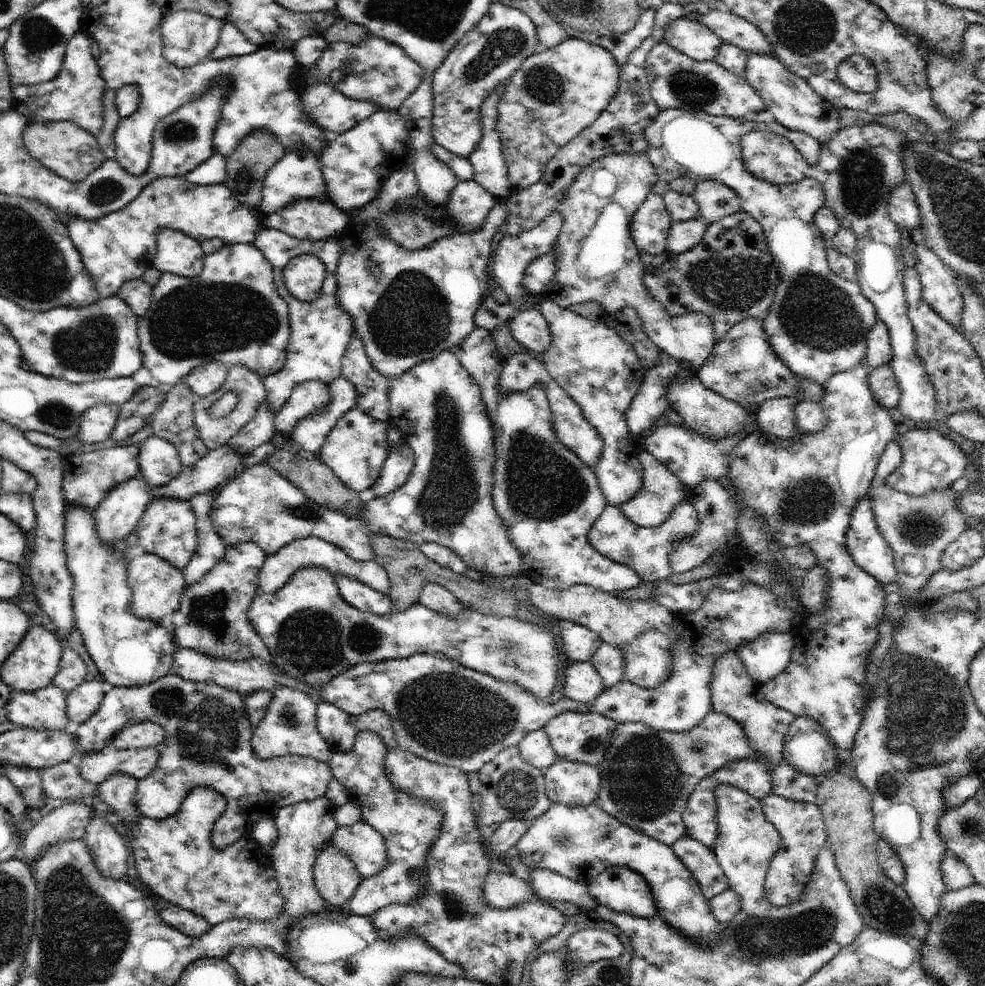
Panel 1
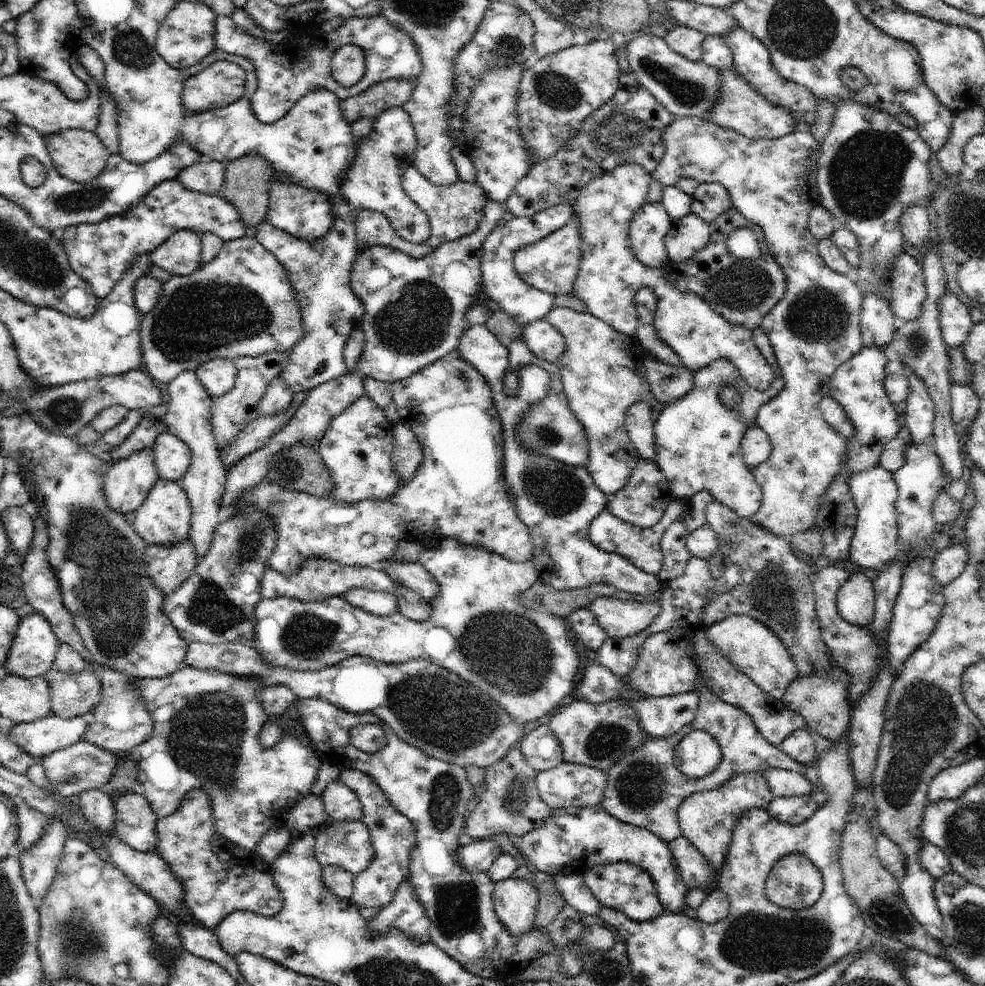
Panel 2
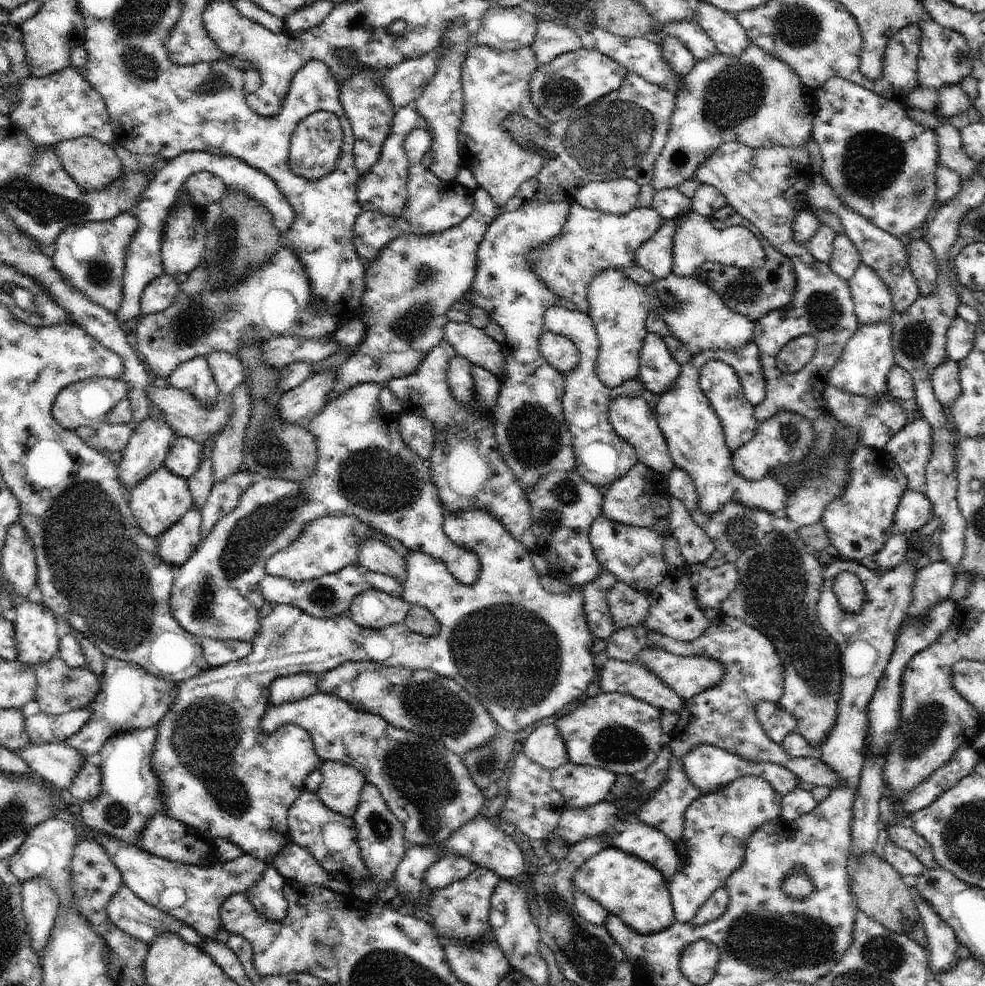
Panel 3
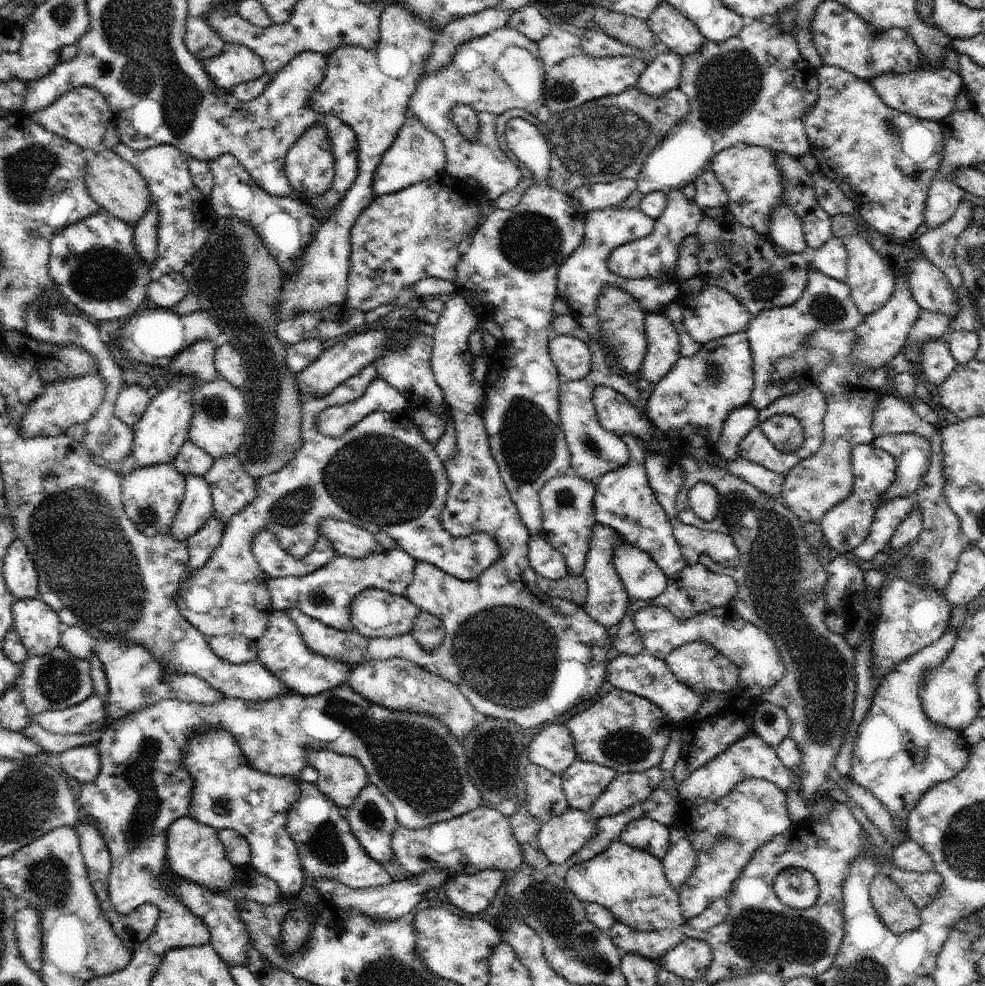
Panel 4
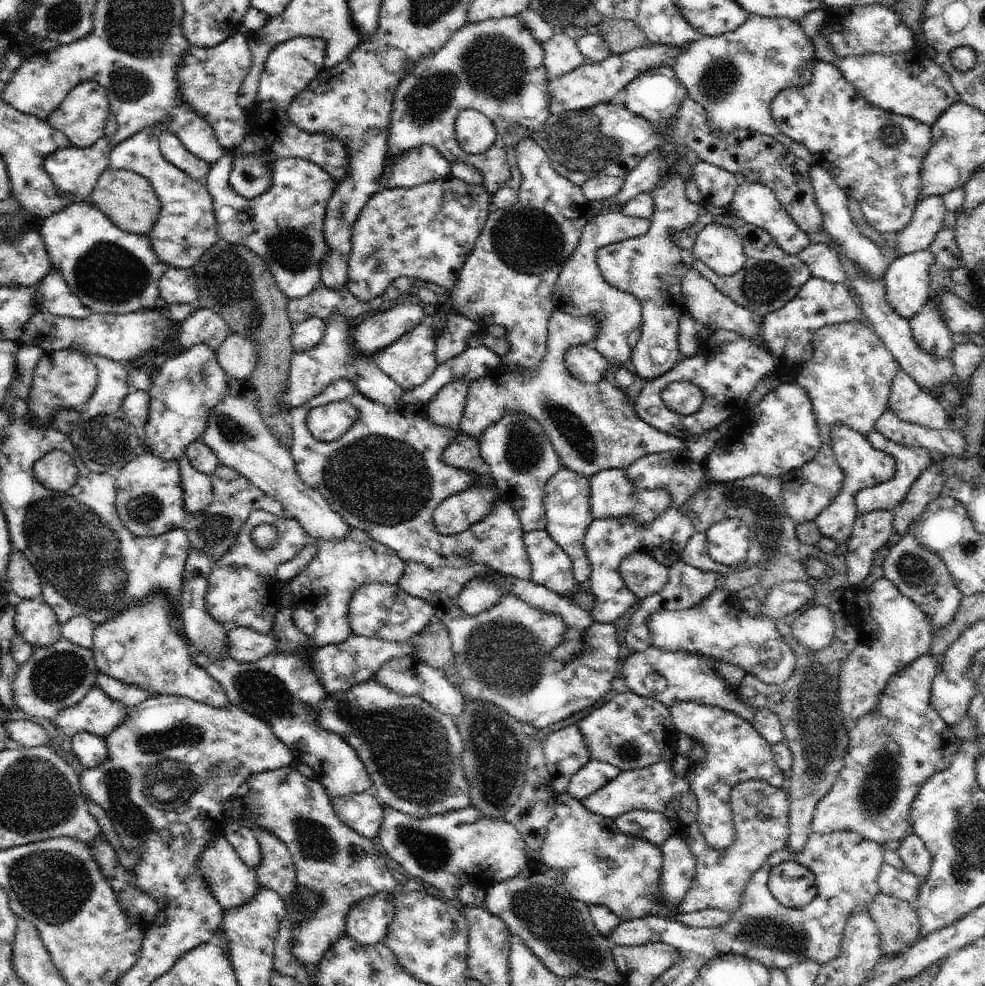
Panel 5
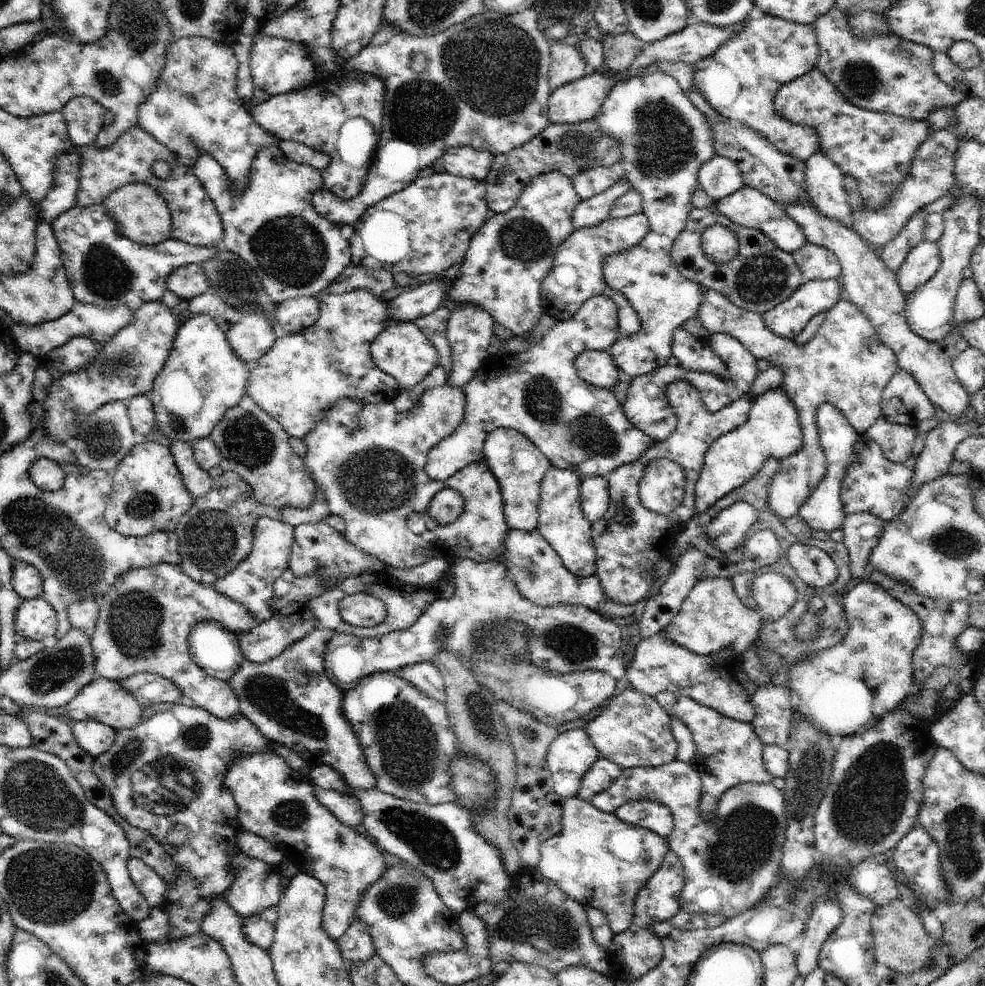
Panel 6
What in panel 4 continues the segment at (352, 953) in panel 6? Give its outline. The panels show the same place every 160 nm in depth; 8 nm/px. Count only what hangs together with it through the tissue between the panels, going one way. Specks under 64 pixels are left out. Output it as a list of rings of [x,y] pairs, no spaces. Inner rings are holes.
[[[428,870],[424,874],[413,875],[399,882],[393,881],[388,885],[378,887],[367,887],[366,889],[352,889],[342,882],[323,880],[316,882],[316,888],[321,896],[331,898],[338,908],[346,910],[358,910],[366,914],[370,920],[380,920],[380,922],[394,922],[398,918],[403,918],[415,907],[421,906],[425,899],[425,894],[432,888],[440,888],[449,880],[446,870]]]

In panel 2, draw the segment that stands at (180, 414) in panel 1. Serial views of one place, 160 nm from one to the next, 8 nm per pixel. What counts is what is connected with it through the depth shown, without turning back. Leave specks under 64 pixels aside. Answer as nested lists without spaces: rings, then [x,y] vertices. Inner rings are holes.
[[[194,370],[182,372],[172,382],[168,383],[166,396],[167,411],[160,417],[160,422],[166,427],[166,432],[184,440],[192,450],[192,462],[186,477],[188,478],[188,500],[191,505],[191,526],[189,538],[196,546],[196,554],[201,558],[208,552],[216,526],[220,524],[223,512],[220,510],[220,498],[224,494],[226,471],[220,458],[222,452],[212,435],[212,396],[206,392],[202,382],[198,380]]]

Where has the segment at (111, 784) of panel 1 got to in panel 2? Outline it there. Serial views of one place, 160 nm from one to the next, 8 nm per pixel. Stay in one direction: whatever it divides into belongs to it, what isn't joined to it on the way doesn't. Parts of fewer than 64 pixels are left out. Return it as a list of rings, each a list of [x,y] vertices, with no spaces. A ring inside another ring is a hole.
[[[139,789],[124,794],[112,794],[116,814],[113,834],[134,850],[153,852],[158,846],[156,824],[159,819]]]

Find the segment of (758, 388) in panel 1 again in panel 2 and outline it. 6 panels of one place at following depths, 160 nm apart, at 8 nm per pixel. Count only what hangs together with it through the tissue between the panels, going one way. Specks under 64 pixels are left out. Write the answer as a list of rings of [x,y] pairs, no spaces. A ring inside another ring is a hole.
[[[755,331],[755,344],[774,372],[772,384],[766,390],[749,386],[730,360],[720,358],[694,372],[692,390],[684,398],[666,404],[655,422],[656,463],[672,486],[675,499],[686,501],[702,490],[710,493],[715,503],[731,509],[741,518],[756,514],[762,506],[762,488],[756,483],[752,471],[744,464],[740,442],[748,426],[755,426],[759,409],[776,397],[784,388],[784,380],[770,345],[768,336]],[[732,384],[742,392],[740,404],[724,408],[718,394],[720,386]]]

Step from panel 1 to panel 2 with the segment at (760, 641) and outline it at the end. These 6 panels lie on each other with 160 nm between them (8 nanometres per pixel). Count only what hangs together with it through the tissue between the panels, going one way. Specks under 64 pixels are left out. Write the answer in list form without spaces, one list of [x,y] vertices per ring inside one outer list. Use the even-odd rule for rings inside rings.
[[[732,614],[706,630],[706,640],[710,640],[710,644],[714,644],[716,650],[724,654],[724,658],[728,658],[728,662],[746,675],[755,687],[774,700],[781,700],[788,686],[798,677],[796,664],[792,662],[792,656],[789,656],[784,642],[780,642],[772,630],[750,616]]]

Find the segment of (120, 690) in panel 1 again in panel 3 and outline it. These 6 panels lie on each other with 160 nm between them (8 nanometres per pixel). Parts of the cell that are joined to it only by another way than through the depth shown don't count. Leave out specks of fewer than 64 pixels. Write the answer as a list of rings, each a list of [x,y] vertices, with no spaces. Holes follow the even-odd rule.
[[[473,509],[472,511],[464,511],[463,513],[456,513],[448,515],[445,514],[445,521],[443,524],[443,531],[447,537],[459,547],[472,551],[480,561],[480,572],[476,582],[471,585],[460,582],[457,578],[452,576],[452,573],[447,569],[444,561],[432,555],[411,551],[405,556],[407,568],[407,581],[404,584],[402,598],[409,603],[426,607],[432,611],[436,620],[440,623],[440,630],[438,634],[432,636],[424,636],[420,633],[415,633],[410,630],[403,622],[385,626],[383,629],[371,629],[370,627],[364,628],[357,625],[349,616],[348,612],[336,615],[332,618],[318,618],[304,612],[297,606],[292,606],[286,603],[276,604],[270,601],[264,601],[264,604],[259,610],[260,630],[252,640],[251,653],[239,661],[232,661],[228,664],[219,667],[208,667],[206,670],[201,670],[198,674],[191,676],[187,681],[177,686],[177,695],[174,697],[173,703],[169,706],[167,713],[160,719],[157,724],[159,733],[157,734],[154,752],[151,756],[151,767],[153,773],[159,778],[161,785],[159,791],[161,795],[159,798],[163,803],[162,814],[170,817],[171,819],[183,822],[190,826],[190,828],[200,829],[211,840],[215,839],[228,839],[231,840],[236,846],[240,847],[243,853],[252,855],[254,858],[260,859],[268,864],[275,859],[275,856],[291,842],[288,838],[288,825],[287,816],[291,804],[301,795],[305,790],[305,778],[321,766],[323,760],[316,754],[315,746],[313,745],[313,738],[309,732],[298,724],[286,723],[277,728],[270,734],[265,733],[261,729],[261,718],[265,713],[265,708],[269,706],[269,692],[271,684],[278,677],[285,677],[288,675],[295,675],[298,673],[314,673],[320,676],[334,670],[338,665],[344,664],[348,661],[376,661],[382,663],[387,667],[408,667],[412,670],[428,669],[441,674],[442,676],[454,679],[462,688],[466,689],[474,698],[477,698],[489,714],[492,715],[494,721],[501,731],[510,732],[522,735],[522,730],[536,724],[542,718],[548,718],[556,712],[560,712],[566,704],[570,704],[581,696],[588,685],[595,681],[598,675],[599,664],[595,656],[590,652],[592,648],[591,639],[593,636],[587,625],[587,618],[584,614],[584,593],[583,588],[576,588],[568,594],[553,595],[544,590],[540,586],[539,574],[536,572],[536,565],[532,560],[532,554],[529,550],[505,529],[505,526],[495,519],[490,513],[483,509]]]

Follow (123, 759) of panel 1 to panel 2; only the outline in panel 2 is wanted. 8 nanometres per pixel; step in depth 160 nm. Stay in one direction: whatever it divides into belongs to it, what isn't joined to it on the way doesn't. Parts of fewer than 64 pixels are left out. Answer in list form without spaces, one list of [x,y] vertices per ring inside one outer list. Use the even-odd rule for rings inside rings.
[[[79,741],[68,748],[48,754],[46,758],[35,758],[37,763],[46,768],[46,778],[52,784],[52,791],[58,792],[63,797],[78,795],[84,790],[106,786],[114,774],[114,768],[118,766],[118,760],[124,756],[123,752],[112,753],[102,750],[90,742]]]

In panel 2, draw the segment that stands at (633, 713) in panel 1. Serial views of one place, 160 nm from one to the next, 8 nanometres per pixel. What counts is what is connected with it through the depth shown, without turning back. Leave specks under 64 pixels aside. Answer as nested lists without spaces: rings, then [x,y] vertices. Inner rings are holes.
[[[695,690],[670,697],[645,696],[642,700],[624,700],[623,698],[615,698],[615,700],[620,700],[624,706],[634,706],[636,718],[640,720],[640,728],[644,728],[644,732],[657,738],[669,738],[677,734],[684,726],[694,721],[696,708],[698,708],[698,692]]]

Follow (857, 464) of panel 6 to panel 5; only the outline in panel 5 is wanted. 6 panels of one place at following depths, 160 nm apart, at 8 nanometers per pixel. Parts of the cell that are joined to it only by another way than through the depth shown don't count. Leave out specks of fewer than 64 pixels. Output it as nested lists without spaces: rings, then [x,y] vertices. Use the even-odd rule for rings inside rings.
[[[871,431],[870,434],[867,435],[867,440],[870,442],[872,448],[876,448],[876,450],[880,450],[880,452],[884,452],[884,454],[888,454],[894,458],[895,472],[892,479],[889,479],[887,482],[882,482],[881,484],[876,484],[876,486],[860,490],[860,492],[854,496],[854,500],[856,500],[856,510],[862,515],[873,511],[888,512],[888,510],[896,510],[904,501],[904,496],[908,494],[912,482],[916,481],[916,478],[920,476],[922,470],[928,468],[928,464],[930,464],[930,460],[932,459],[932,452],[925,447],[910,448],[910,446],[900,446],[900,444],[896,444],[896,442],[884,438],[884,436],[877,431]]]

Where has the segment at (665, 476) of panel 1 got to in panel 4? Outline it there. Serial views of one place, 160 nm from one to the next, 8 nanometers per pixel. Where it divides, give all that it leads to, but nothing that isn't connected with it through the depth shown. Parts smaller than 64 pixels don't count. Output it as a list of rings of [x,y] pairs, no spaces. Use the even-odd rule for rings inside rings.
[[[632,446],[630,460],[624,467],[604,474],[596,480],[595,486],[594,506],[597,523],[610,526],[630,546],[636,546],[646,552],[666,577],[672,577],[687,566],[672,534],[673,528],[668,516],[648,484],[643,453],[637,447]]]

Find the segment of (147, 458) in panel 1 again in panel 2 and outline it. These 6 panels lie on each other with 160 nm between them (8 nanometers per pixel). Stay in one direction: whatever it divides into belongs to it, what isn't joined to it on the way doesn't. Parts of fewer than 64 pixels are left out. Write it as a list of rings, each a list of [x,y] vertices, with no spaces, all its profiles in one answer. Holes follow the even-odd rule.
[[[159,434],[154,444],[154,464],[159,478],[170,482],[188,479],[186,472],[192,462],[192,450],[184,440],[174,434]]]

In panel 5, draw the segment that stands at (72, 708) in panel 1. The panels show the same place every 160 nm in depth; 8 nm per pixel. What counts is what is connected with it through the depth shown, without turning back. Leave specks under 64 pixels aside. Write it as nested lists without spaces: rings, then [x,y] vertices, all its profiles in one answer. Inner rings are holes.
[[[61,638],[53,646],[38,648],[32,657],[20,665],[12,682],[12,700],[16,708],[26,716],[37,716],[52,720],[60,710],[75,706],[97,685],[98,668],[95,666],[93,650],[72,644]]]

